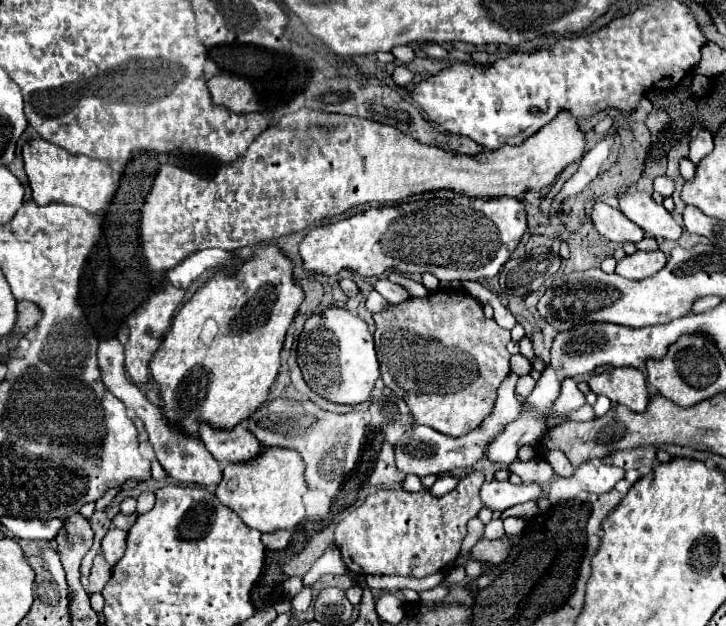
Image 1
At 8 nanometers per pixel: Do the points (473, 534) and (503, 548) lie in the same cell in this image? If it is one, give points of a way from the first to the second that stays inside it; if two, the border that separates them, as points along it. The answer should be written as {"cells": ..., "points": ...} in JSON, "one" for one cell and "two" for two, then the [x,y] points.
{"cells":"two","points":[[457,559],[462,559],[463,557],[466,557],[470,553],[470,550],[473,549],[473,547],[482,538]]}

